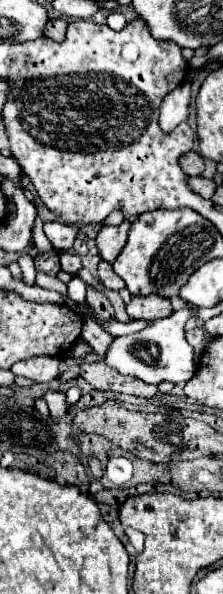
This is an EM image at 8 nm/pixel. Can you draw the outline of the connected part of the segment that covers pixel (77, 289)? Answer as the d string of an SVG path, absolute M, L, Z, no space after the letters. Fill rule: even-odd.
M77 276L67 284L69 286L69 296L75 300L75 302L85 302L85 282L79 280Z

